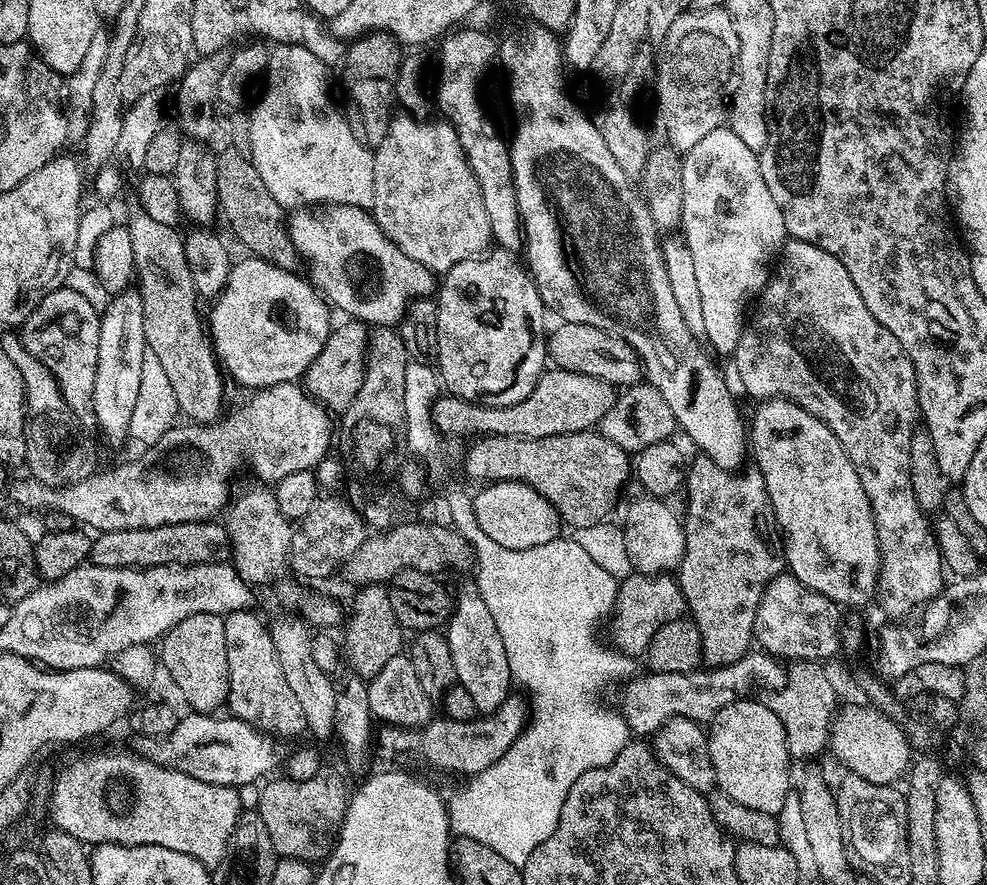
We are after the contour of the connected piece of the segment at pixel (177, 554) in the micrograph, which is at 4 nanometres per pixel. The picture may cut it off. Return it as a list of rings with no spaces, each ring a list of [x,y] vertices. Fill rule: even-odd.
[[[215,519],[167,524],[153,528],[114,530],[99,533],[91,541],[91,563],[98,566],[150,568],[166,565],[206,564],[215,561],[219,552],[229,547],[228,531]]]

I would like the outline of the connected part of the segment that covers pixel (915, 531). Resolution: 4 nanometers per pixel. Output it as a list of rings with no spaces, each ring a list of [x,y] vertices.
[[[788,238],[785,239],[784,247],[778,253],[778,259],[771,269],[768,281],[764,283],[764,288],[760,291],[760,295],[743,325],[736,343],[735,360],[736,376],[740,379],[741,386],[753,396],[753,401],[763,402],[779,396],[793,400],[798,406],[802,406],[807,412],[817,416],[831,430],[834,438],[838,438],[838,442],[842,442],[842,450],[846,450],[850,462],[854,462],[854,470],[858,470],[858,478],[862,478],[862,490],[866,490],[866,498],[870,502],[874,514],[878,546],[880,547],[878,604],[884,607],[886,615],[892,616],[888,618],[911,617],[917,609],[939,594],[946,583],[946,569],[943,560],[940,559],[940,550],[936,546],[929,521],[928,524],[926,522],[926,513],[919,508],[918,502],[915,501],[914,490],[911,489],[910,484],[908,455],[910,454],[912,435],[918,428],[920,403],[916,393],[914,366],[910,362],[906,350],[902,350],[902,342],[898,342],[898,338],[894,338],[894,334],[890,334],[890,330],[886,326],[882,326],[882,322],[878,322],[878,318],[874,318],[874,314],[870,314],[870,310],[866,310],[866,302],[862,302],[862,294],[858,294],[858,286],[854,286],[854,278],[850,278],[850,274],[846,274],[846,266],[842,266],[842,262],[838,262],[838,258],[834,258],[834,254],[826,254],[826,250],[808,242]]]

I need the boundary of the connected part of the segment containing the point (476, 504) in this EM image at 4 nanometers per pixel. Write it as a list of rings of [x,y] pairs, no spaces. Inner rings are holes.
[[[498,480],[485,483],[481,488],[484,489],[477,496],[471,497],[472,516],[482,534],[498,542],[498,546],[506,546],[506,550],[530,550],[530,546],[542,546],[561,535],[562,521],[554,506],[530,486]]]

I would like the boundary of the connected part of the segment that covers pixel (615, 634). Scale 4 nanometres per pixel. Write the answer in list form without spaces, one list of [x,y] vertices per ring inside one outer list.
[[[633,574],[623,577],[616,590],[616,606],[610,617],[611,643],[619,652],[630,657],[643,657],[647,653],[648,643],[652,641],[658,629],[671,620],[679,621],[685,612],[684,595],[679,583],[671,575]]]

